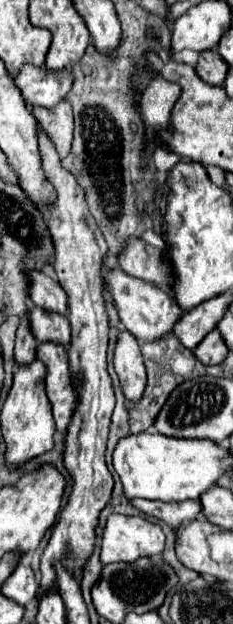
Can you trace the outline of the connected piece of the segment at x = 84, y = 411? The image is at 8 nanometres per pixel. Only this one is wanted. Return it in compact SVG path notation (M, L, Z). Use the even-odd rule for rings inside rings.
M37 129L37 135L39 135L39 149L41 149L41 157L43 157L43 169L45 169L45 173L47 173L47 179L51 181L51 185L57 189L57 201L55 201L53 205L49 205L49 209L47 209L47 213L45 213L45 221L47 221L47 227L49 227L51 239L53 239L53 243L55 243L55 265L53 265L53 269L55 269L57 279L59 279L59 283L61 283L61 287L65 289L67 299L69 299L71 343L69 343L69 351L67 351L67 353L69 353L69 371L71 371L71 381L73 381L73 387L75 387L75 393L77 393L77 407L75 407L75 413L73 413L73 417L71 417L71 421L69 421L69 427L67 427L67 435L65 435L65 453L63 453L65 469L69 471L69 475L71 475L71 479L73 479L73 487L71 487L71 495L69 495L69 499L67 499L67 505L61 509L61 515L59 515L57 525L53 527L53 533L51 533L49 545L47 545L47 549L45 549L43 557L41 557L41 575L43 575L43 577L41 577L39 591L47 591L47 589L55 589L55 569L53 569L53 565L55 565L57 561L63 561L63 563L65 563L65 565L67 565L75 575L81 575L81 573L83 573L83 567L85 567L85 561L87 561L87 557L89 557L89 555L91 555L91 551L93 551L97 519L99 519L101 509L109 503L111 489L113 489L113 477L111 477L111 473L109 473L109 469L107 469L107 465L105 465L105 443L107 443L107 431L109 431L109 423L111 423L111 413L113 413L113 407L115 407L115 395L113 395L113 385L111 385L111 377L109 377L109 373L107 373L107 361L105 361L105 357L107 357L107 343L109 343L109 321L107 321L105 303L103 303L103 269L101 269L101 265L103 265L103 257L105 257L105 253L107 253L107 245L105 245L105 239L103 239L103 235L101 235L99 227L95 225L95 221L93 221L93 217L91 217L91 213L89 213L89 209L87 209L83 189L77 185L75 177L71 177L71 173L67 173L67 171L61 167L59 155L55 153L55 147L51 145L51 141L47 141L47 137L43 137L43 133L39 133L39 129Z

